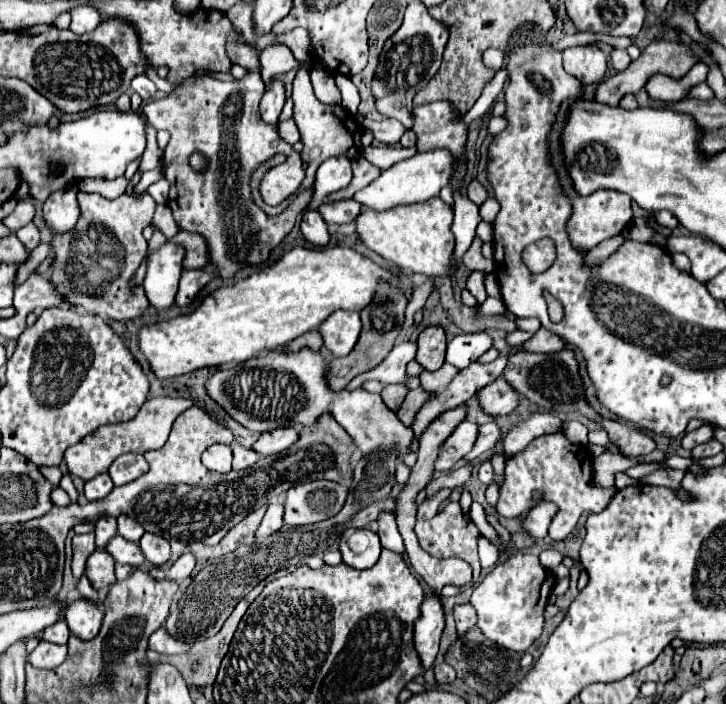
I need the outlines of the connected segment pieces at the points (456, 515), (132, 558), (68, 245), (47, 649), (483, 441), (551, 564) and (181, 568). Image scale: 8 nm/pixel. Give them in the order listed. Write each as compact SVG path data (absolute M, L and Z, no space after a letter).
M458 501L446 503L446 507L442 511L438 511L432 519L418 521L416 523L416 535L418 535L418 541L420 541L422 549L428 551L430 555L434 555L436 559L460 557L460 559L468 561L472 565L472 569L474 569L472 585L478 581L478 577L480 577L480 561L478 561L478 537L480 537L480 531L476 527L476 523L470 517L464 515Z
M116 535L106 545L106 551L116 559L116 563L126 563L132 567L140 567L144 563L144 555L140 551L138 543L130 543L124 537Z
M78 191L78 207L80 217L70 233L50 231L54 251L50 283L56 285L68 307L82 307L108 319L140 317L150 303L142 285L132 287L130 281L146 257L148 243L142 237L142 229L152 223L156 201L148 193L124 193L116 199L104 199L98 193Z
M40 641L38 647L30 653L28 661L34 667L40 667L40 669L54 669L60 663L64 663L66 653L68 653L66 645L54 645L54 643L48 643L48 641Z
M496 419L492 423L486 423L486 425L480 425L480 431L478 431L478 441L474 443L474 449L466 455L464 461L474 461L476 457L480 457L482 453L490 451L494 447L494 443L498 441L500 437L500 429L496 425Z
M546 549L546 551L542 551L540 553L540 563L542 563L542 567L546 567L546 569L554 569L554 567L558 567L562 561L564 561L564 553L560 553L560 551L554 551L554 549Z
M184 553L168 571L168 577L174 581L184 581L186 577L190 577L192 569L196 565L196 557L192 553Z

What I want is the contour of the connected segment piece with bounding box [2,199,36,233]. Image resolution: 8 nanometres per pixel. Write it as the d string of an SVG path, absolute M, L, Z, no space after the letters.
M24 199L24 201L18 201L16 209L12 211L12 215L10 215L10 217L4 217L2 223L14 233L14 231L18 231L20 227L28 225L28 223L32 221L34 213L36 213L36 209L34 209L32 201L30 201L30 199Z

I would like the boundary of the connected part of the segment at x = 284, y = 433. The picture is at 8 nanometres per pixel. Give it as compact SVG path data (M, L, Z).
M282 427L282 429L274 429L274 431L264 433L254 443L254 449L260 455L274 455L274 453L286 451L290 445L294 445L294 441L298 441L298 431L294 427Z

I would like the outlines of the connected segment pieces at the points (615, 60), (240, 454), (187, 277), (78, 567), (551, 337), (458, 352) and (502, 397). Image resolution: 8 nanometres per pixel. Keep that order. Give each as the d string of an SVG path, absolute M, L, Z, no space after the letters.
M612 49L612 67L616 71L624 71L630 65L630 55L626 53L626 49Z
M234 445L234 463L232 463L232 469L234 471L240 471L240 469L246 469L250 465L254 465L258 461L258 453L252 451L252 449L246 449L242 445Z
M184 269L182 279L180 279L180 289L176 295L176 303L180 307L186 307L192 303L196 293L214 277L212 271L208 269Z
M88 533L88 535L74 535L72 547L74 547L72 573L74 573L74 577L78 579L78 577L82 577L82 573L84 573L86 559L96 551L96 545L94 545L94 533Z
M541 327L522 347L524 351L533 353L555 353L562 350L565 344L556 334Z
M486 331L470 333L470 335L458 335L448 343L446 351L446 363L454 365L456 369L468 367L472 361L476 361L482 353L486 353L492 347L494 339Z
M504 377L478 391L478 403L488 415L508 415L518 407L518 393L504 381Z

